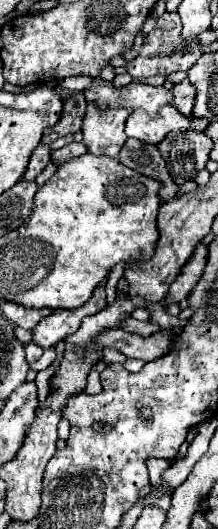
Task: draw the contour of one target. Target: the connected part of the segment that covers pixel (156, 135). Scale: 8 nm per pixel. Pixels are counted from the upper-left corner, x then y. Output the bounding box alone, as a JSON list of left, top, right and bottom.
[126,106,192,144]

